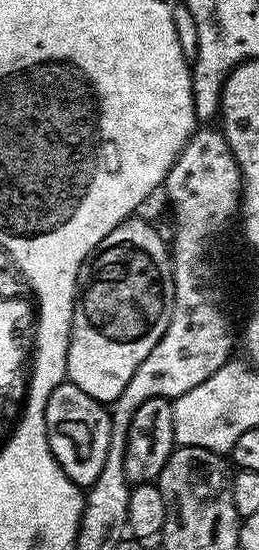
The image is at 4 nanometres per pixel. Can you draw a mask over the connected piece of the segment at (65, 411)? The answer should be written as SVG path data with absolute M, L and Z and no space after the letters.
M69 380L55 387L46 400L43 418L47 442L55 460L68 478L81 488L89 488L97 480L109 452L112 417L109 409L91 398L81 387Z

